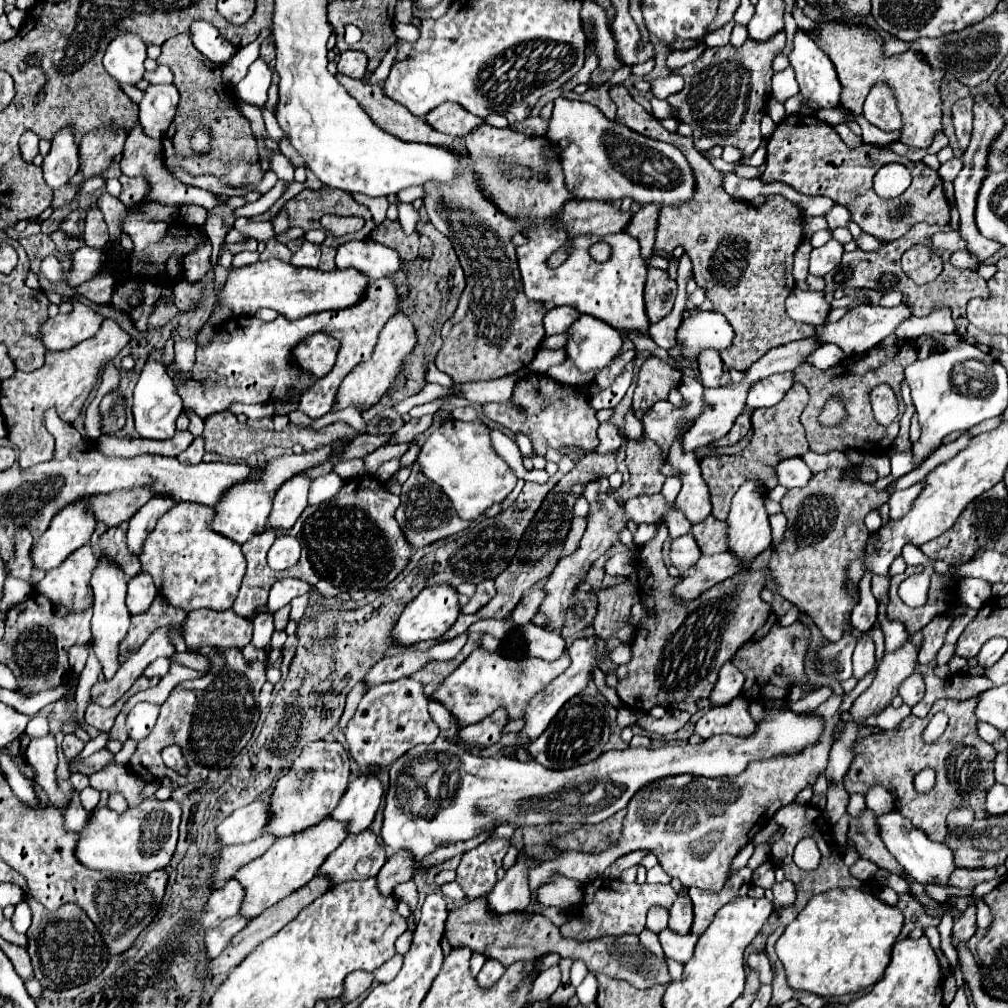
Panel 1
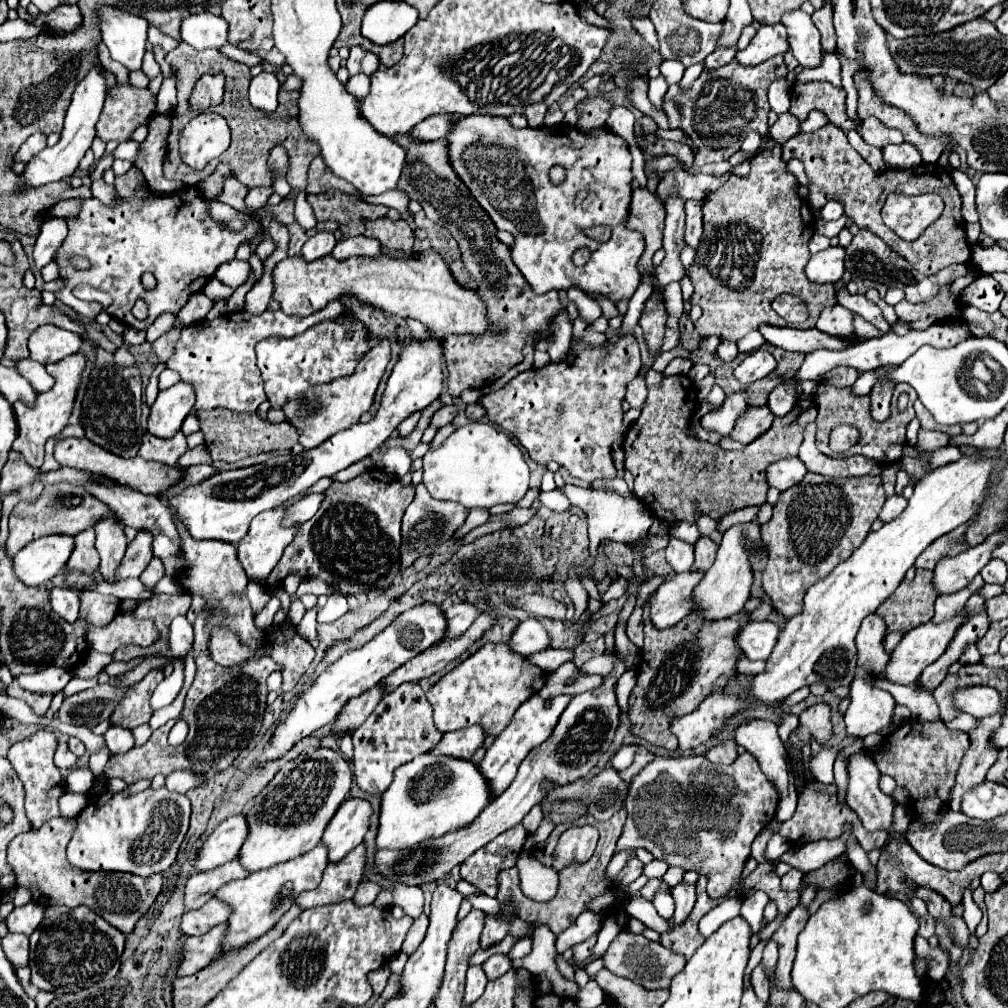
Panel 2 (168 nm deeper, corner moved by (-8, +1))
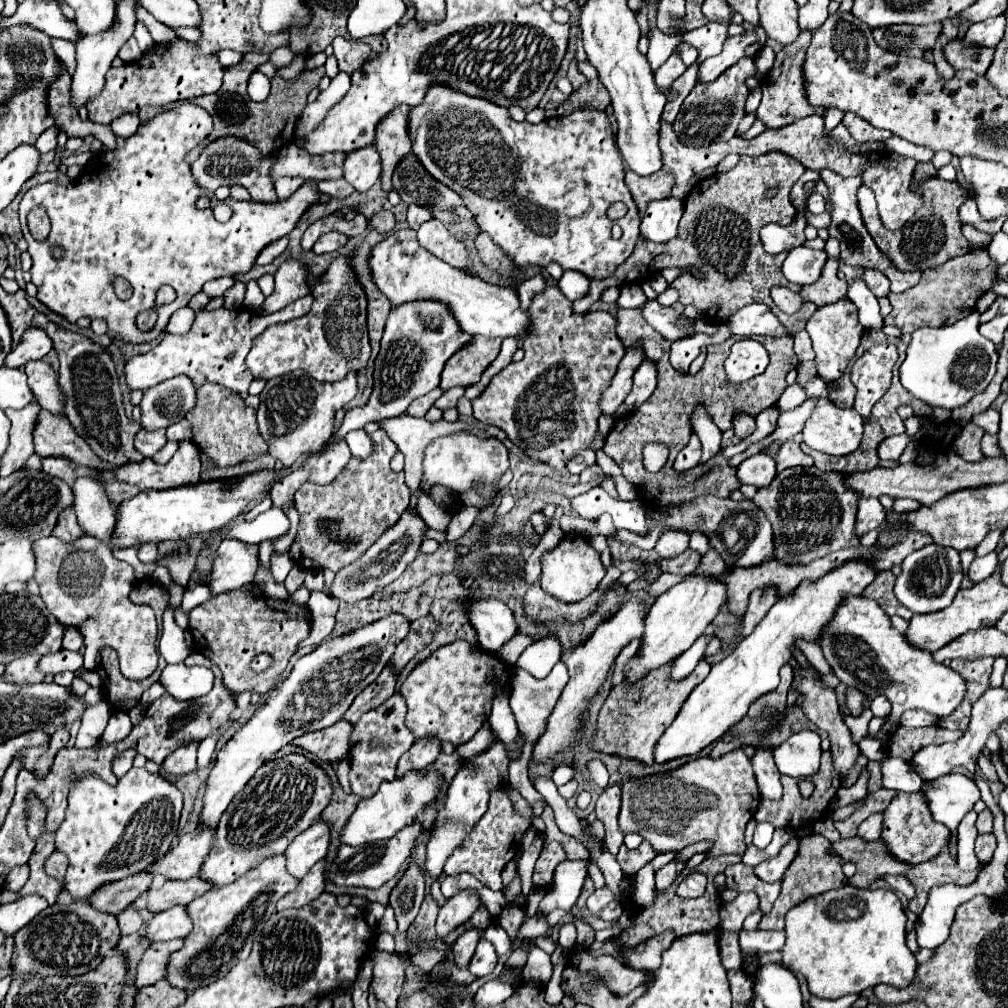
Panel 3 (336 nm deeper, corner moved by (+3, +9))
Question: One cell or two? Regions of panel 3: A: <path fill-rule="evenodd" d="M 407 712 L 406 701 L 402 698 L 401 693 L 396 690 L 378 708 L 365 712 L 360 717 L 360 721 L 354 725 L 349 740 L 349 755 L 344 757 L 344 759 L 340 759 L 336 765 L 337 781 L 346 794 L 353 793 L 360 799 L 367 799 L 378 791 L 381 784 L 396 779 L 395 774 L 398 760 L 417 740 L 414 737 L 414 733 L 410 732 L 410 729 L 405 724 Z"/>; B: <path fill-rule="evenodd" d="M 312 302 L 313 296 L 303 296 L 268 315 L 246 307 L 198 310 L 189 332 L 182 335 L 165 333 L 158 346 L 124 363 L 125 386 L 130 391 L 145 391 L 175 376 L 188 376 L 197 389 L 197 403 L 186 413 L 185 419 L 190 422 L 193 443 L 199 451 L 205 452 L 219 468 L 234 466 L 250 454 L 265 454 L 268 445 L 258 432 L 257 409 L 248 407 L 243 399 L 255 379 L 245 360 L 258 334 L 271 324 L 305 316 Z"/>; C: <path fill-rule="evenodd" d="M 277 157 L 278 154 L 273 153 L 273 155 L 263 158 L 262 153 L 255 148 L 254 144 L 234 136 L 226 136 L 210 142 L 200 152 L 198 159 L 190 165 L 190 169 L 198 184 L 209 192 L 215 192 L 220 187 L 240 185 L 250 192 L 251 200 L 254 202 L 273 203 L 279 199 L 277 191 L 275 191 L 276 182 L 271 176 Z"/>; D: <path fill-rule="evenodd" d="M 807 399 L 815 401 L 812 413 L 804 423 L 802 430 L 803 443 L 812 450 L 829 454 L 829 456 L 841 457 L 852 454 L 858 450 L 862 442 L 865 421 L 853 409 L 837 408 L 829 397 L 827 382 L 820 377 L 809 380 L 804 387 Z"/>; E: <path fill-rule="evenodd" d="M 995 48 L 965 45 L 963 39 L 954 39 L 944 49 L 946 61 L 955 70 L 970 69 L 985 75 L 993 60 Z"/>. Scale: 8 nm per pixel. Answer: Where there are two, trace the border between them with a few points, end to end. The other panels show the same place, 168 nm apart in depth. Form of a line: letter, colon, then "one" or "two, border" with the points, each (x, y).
A: two, border (348, 757), (348, 779), (352, 792)
B: two, border (197, 389), (205, 382), (214, 382), (224, 385), (242, 397)
C: one
D: one
E: one

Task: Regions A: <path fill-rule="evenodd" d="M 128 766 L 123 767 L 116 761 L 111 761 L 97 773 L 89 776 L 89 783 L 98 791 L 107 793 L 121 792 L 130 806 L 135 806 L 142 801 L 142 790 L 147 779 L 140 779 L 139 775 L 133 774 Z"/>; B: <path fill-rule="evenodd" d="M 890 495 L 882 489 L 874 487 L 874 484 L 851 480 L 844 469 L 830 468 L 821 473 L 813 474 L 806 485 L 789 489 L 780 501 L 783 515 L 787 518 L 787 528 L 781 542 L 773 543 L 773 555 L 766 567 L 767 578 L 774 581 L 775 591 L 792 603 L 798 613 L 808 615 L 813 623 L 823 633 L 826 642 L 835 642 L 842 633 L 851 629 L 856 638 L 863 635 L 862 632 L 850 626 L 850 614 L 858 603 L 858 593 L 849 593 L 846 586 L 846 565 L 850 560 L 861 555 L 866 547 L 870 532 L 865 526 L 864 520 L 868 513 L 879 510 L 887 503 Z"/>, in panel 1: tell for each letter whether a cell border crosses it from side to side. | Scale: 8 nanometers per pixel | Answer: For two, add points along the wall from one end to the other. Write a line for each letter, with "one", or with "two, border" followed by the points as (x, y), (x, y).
A: one
B: one

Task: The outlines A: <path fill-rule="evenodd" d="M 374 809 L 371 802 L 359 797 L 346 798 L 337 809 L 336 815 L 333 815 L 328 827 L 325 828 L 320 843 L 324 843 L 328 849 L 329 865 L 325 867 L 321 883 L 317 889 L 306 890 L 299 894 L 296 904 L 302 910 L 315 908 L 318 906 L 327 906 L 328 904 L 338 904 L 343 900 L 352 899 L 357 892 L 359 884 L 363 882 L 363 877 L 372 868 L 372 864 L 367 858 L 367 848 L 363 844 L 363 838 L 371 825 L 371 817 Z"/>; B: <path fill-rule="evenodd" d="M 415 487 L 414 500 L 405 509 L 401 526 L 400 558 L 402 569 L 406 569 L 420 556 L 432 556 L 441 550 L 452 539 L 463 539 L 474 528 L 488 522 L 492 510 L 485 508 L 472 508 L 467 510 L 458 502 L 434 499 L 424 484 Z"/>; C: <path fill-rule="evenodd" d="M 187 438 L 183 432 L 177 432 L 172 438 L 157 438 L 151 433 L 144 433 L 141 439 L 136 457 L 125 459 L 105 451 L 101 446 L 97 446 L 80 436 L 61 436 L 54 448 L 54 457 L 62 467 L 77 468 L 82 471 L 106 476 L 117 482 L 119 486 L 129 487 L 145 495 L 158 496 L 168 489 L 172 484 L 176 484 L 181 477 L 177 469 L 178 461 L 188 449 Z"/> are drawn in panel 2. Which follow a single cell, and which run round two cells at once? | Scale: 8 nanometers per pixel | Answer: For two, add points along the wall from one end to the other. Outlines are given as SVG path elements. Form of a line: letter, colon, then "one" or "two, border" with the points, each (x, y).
A: two, border (361, 843), (356, 845), (342, 858), (330, 863)
B: two, border (470, 510), (466, 519), (452, 538)
C: two, border (137, 455), (148, 460), (160, 461), (169, 466), (176, 466)

